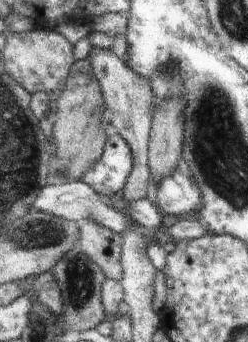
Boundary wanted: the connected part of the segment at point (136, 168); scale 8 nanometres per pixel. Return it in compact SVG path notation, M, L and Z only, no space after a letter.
M93 47L89 54L92 71L103 93L110 128L127 143L132 154L132 171L123 187L126 200L152 198L151 176L148 169L148 140L152 121L152 90L145 77L128 67L109 49Z

